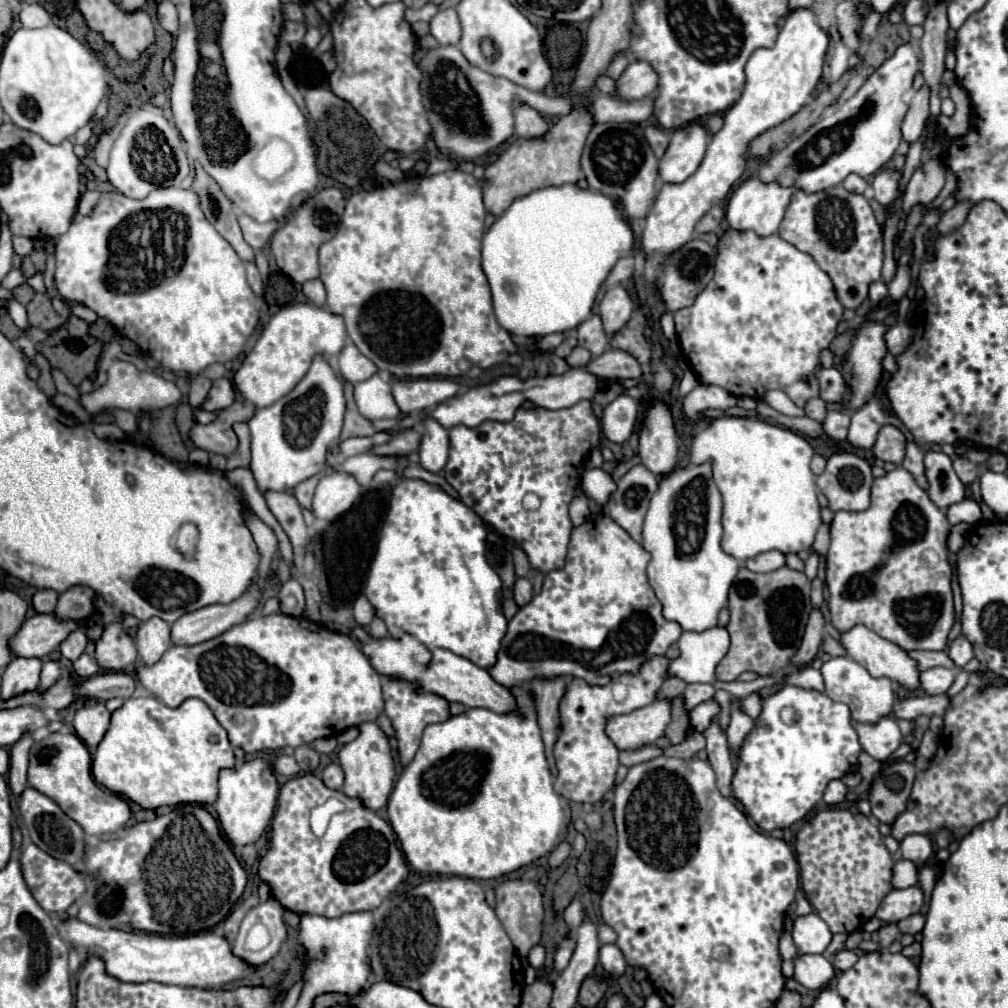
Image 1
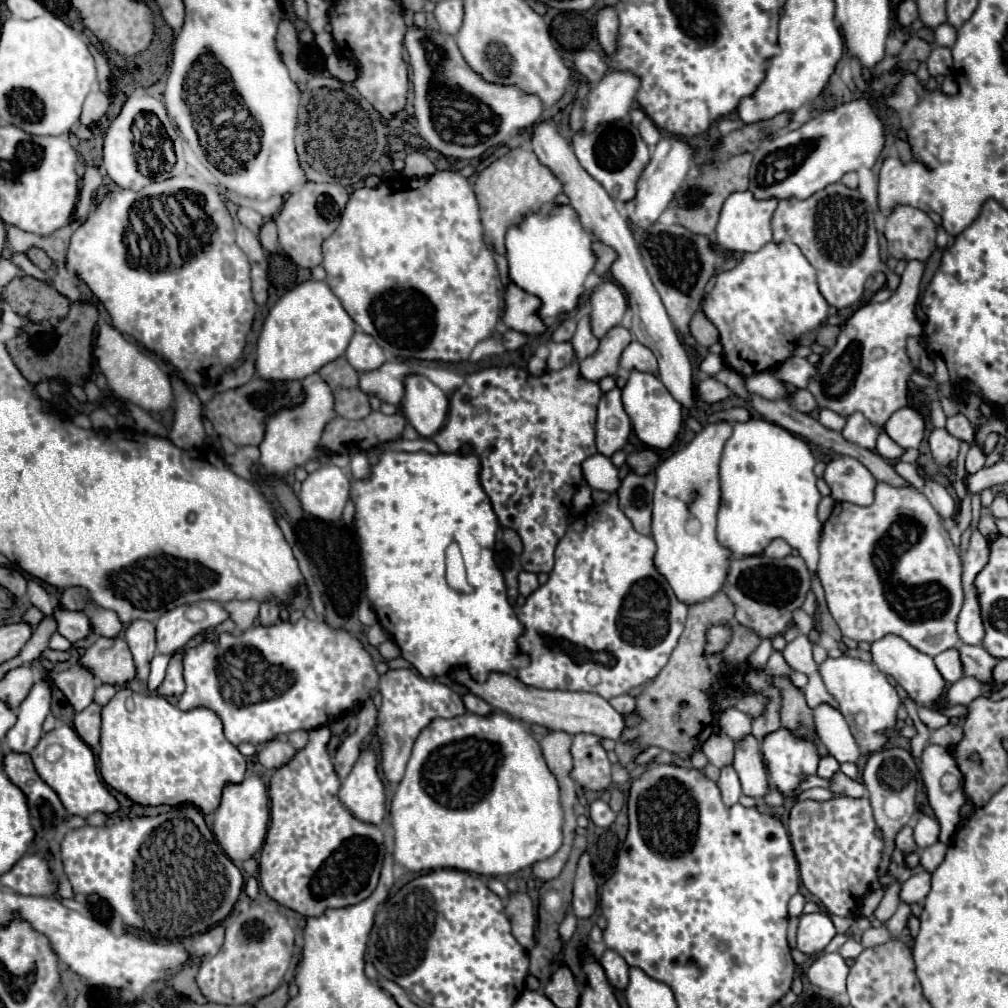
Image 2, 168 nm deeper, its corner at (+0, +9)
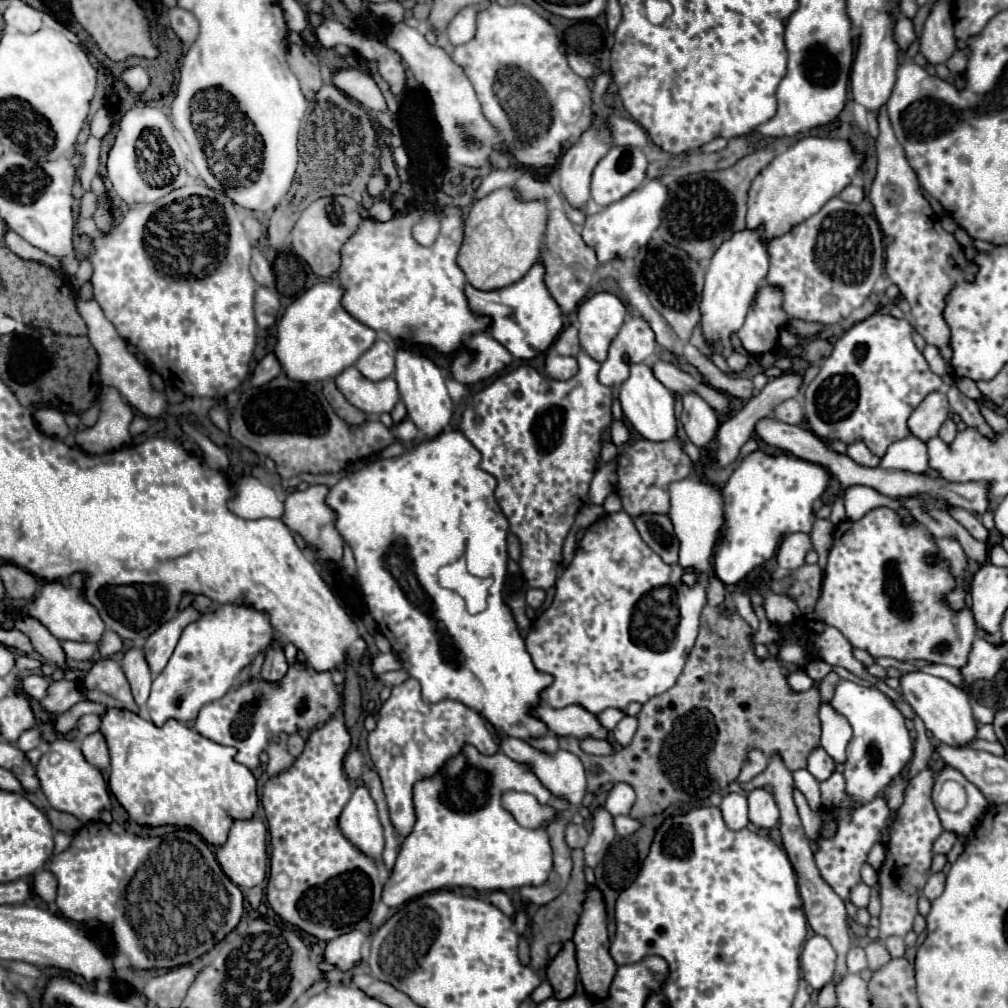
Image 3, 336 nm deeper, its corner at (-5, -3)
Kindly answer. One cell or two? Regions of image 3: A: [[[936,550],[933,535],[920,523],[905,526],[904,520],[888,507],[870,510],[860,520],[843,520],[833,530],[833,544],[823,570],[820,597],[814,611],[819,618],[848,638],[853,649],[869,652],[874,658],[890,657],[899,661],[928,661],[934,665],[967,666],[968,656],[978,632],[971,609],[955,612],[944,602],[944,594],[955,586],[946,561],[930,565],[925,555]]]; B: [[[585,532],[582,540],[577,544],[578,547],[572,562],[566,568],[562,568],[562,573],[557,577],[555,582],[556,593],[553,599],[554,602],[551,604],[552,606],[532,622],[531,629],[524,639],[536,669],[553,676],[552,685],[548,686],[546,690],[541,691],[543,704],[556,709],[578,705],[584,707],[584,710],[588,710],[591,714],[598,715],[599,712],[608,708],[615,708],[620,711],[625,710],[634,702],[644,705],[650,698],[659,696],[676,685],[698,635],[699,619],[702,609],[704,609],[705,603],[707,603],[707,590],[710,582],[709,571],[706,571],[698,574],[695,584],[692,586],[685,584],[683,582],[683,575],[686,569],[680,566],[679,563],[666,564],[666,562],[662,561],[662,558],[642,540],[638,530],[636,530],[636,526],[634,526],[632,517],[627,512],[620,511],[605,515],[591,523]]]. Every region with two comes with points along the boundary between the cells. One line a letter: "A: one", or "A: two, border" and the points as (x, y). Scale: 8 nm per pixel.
A: one
B: one

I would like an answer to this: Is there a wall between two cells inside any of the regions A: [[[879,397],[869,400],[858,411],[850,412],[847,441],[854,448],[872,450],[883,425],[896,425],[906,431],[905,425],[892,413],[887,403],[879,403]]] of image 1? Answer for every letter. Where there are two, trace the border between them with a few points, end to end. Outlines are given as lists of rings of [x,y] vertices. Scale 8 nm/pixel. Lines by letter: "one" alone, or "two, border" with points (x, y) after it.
A: one

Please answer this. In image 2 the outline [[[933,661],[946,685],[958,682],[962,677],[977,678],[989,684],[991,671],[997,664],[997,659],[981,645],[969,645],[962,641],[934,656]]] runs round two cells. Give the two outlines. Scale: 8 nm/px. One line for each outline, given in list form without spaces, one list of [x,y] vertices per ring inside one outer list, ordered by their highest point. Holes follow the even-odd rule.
[[[960,641],[954,647],[958,650],[964,677],[977,678],[989,684],[991,671],[996,666],[997,659],[993,658],[981,645],[969,645]]]
[[[955,647],[950,650],[944,650],[938,656],[934,656],[933,661],[946,685],[958,682],[960,678],[964,677],[962,663]]]

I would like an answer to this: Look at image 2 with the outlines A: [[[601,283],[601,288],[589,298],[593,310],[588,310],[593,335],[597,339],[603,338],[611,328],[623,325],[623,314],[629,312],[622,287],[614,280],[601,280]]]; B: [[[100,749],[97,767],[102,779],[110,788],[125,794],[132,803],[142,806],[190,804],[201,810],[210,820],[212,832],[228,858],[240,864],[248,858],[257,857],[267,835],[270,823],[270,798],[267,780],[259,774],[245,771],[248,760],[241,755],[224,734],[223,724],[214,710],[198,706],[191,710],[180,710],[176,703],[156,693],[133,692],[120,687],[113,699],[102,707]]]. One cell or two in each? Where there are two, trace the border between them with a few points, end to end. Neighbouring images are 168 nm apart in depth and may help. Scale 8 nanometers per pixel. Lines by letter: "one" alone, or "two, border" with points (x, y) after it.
A: one
B: two, border (247, 772), (240, 781), (228, 782), (221, 789), (220, 801), (212, 816)

